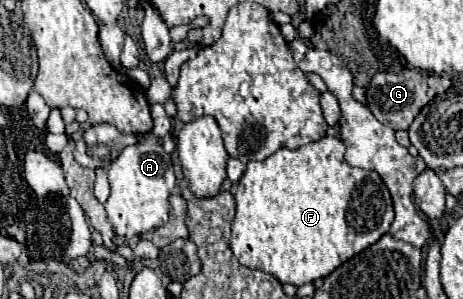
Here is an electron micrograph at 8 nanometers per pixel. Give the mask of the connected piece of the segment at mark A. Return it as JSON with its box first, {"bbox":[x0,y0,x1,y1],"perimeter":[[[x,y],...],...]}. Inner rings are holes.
{"bbox":[105,140,175,238],"perimeter":[[[141,140],[139,144],[127,146],[117,160],[109,166],[111,196],[105,202],[107,218],[121,238],[131,238],[163,226],[169,220],[169,196],[175,188],[175,172],[171,156],[163,150],[159,140]]]}

